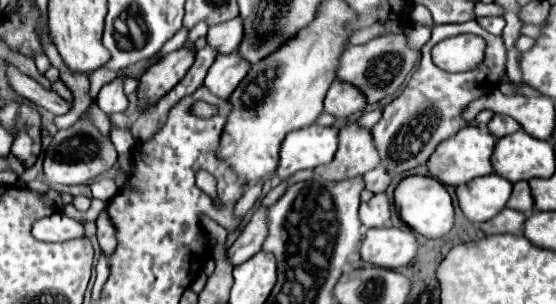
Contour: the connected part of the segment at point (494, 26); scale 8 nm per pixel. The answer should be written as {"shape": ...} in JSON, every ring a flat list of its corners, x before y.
{"shape":[[489,16,489,18,481,18,477,22,481,24,481,28,485,28,487,32,491,32,495,36,499,36,501,30,503,30,503,26,505,26,505,20,501,16]]}

